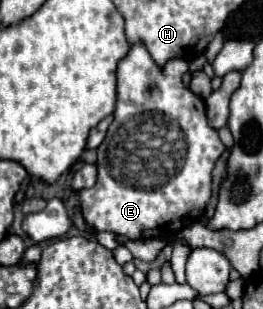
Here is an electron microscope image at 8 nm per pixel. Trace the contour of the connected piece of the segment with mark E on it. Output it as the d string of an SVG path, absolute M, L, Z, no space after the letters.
M142 43L134 45L128 51L128 55L118 63L118 101L116 101L114 121L110 123L102 145L96 149L98 151L98 161L96 161L98 181L96 181L94 187L80 191L80 207L82 207L82 215L84 215L86 223L92 225L96 231L112 231L112 233L124 235L128 239L150 239L150 237L170 239L178 229L188 227L190 223L196 223L205 213L208 201L210 201L210 195L212 195L212 169L214 169L214 163L224 153L224 145L222 145L218 133L206 121L206 105L204 105L204 101L198 95L194 95L182 81L182 77L188 71L188 63L184 59L172 59L164 69L160 69L160 67L154 67L154 61L150 59L150 55L144 49L146 47L142 47Z

